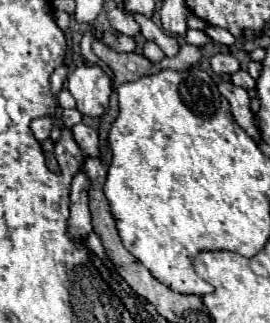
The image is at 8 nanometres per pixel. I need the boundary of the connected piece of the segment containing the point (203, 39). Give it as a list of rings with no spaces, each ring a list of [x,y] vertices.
[[[187,29],[187,33],[183,35],[183,39],[185,39],[185,43],[189,43],[189,45],[211,45],[213,43],[213,39],[207,35],[207,33],[203,33],[203,31],[195,31],[195,29]]]

